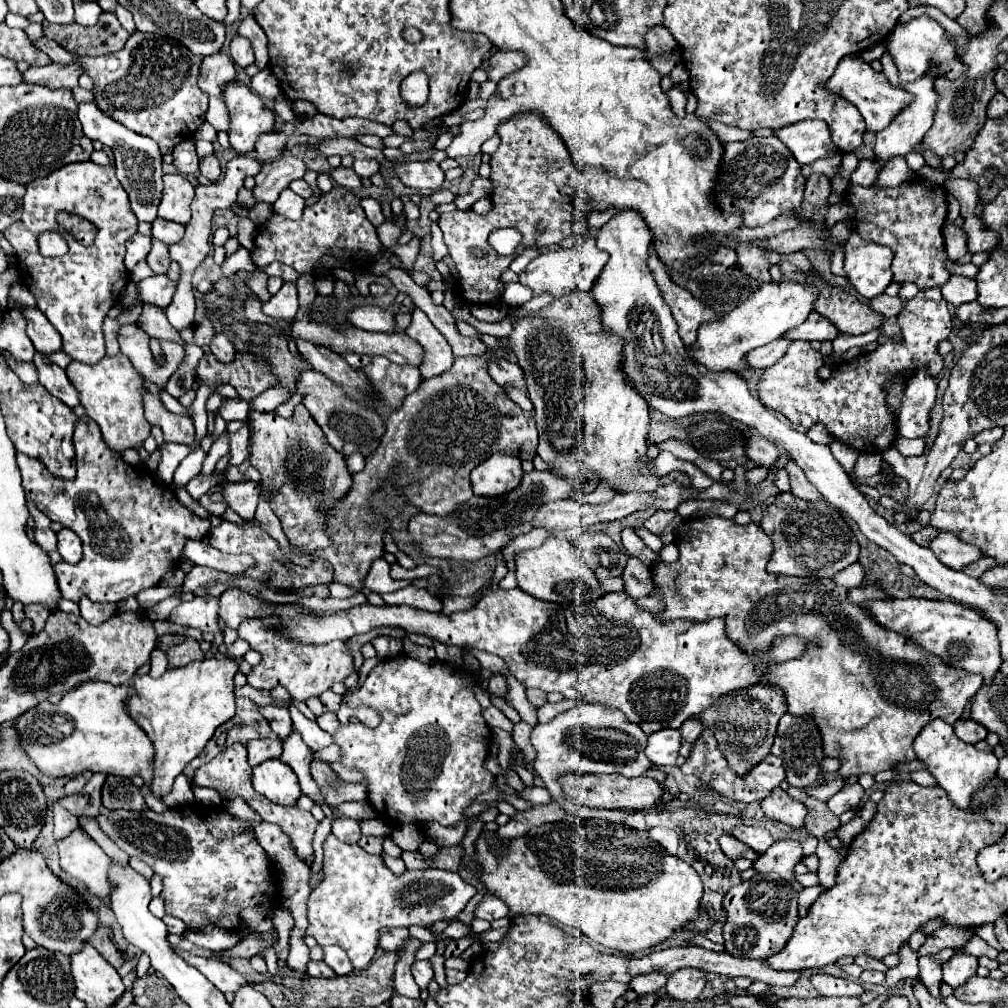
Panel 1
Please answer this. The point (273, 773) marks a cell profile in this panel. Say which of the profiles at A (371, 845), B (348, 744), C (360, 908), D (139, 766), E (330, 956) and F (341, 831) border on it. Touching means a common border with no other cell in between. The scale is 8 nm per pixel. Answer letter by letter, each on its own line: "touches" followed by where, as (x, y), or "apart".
A: apart
B: apart
C: apart
D: apart
E: apart
F: apart

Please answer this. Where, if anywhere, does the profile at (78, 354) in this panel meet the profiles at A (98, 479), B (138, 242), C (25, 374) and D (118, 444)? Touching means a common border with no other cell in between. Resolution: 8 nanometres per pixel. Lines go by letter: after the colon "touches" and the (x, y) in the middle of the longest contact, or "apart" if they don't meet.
A: apart
B: touches (125, 251)
C: apart
D: touches (88, 363)

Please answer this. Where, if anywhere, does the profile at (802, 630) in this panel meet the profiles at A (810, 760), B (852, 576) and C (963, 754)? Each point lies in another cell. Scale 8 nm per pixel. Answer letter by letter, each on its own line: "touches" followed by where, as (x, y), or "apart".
A: touches (815, 724)
B: touches (839, 585)
C: touches (923, 727)

